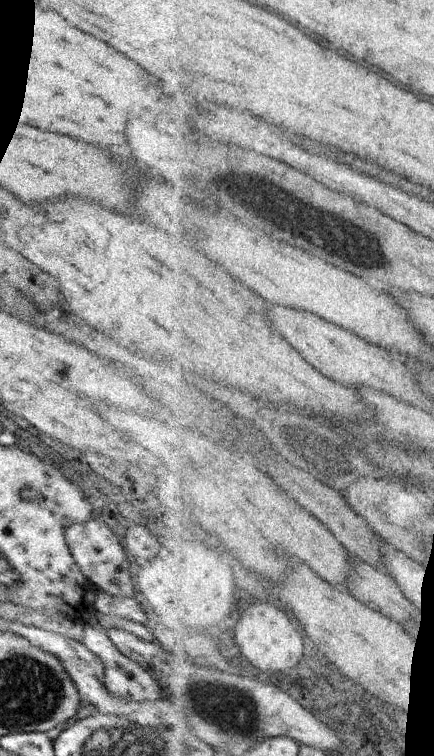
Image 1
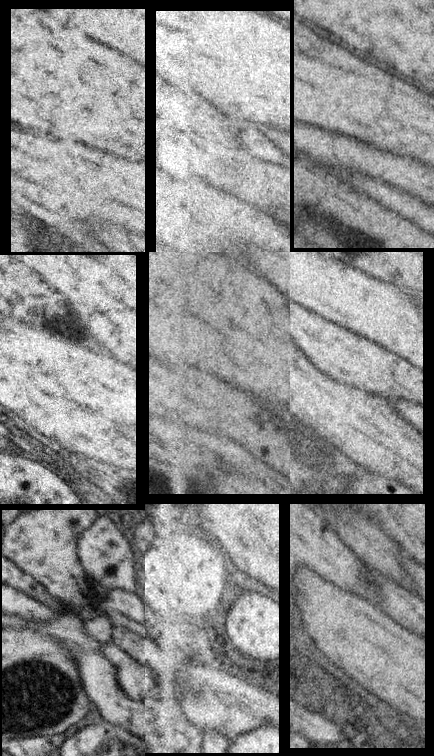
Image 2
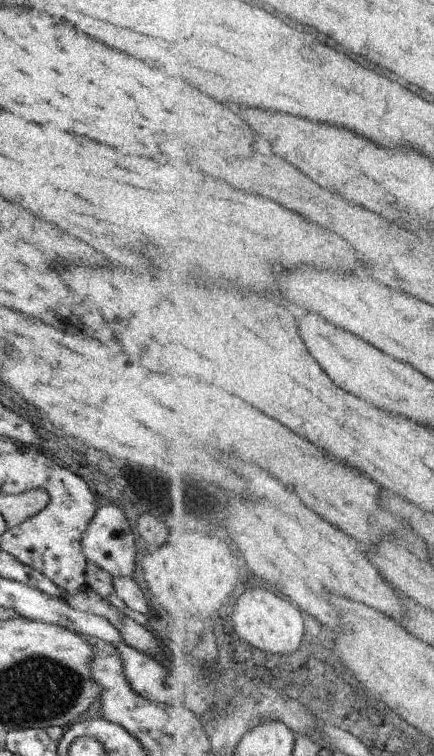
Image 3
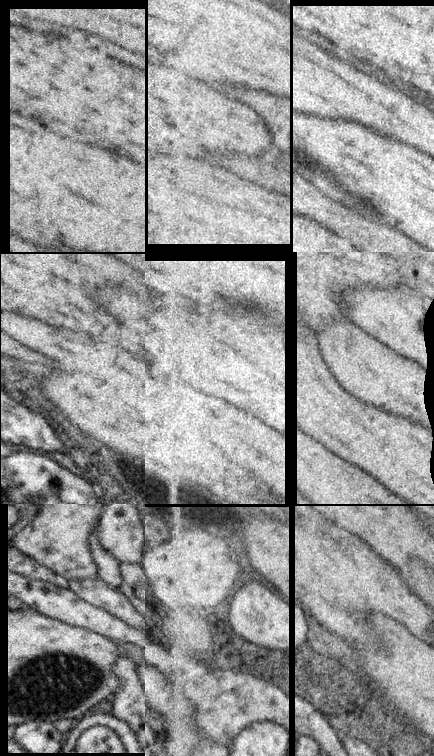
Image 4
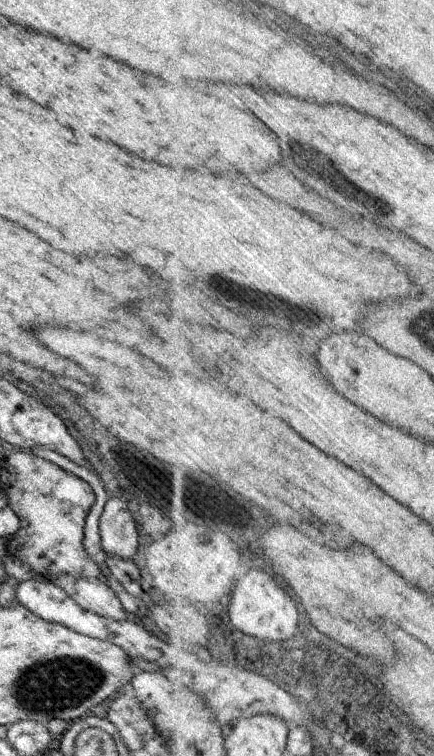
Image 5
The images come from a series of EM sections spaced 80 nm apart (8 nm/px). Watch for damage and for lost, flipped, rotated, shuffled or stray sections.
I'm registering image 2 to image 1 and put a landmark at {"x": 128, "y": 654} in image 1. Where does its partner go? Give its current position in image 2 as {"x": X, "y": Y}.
{"x": 130, "y": 659}

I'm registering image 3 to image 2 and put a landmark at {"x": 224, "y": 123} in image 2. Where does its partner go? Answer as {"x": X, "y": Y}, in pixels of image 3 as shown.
{"x": 213, "y": 113}

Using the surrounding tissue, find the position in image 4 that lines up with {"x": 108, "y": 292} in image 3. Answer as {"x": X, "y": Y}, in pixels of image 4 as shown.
{"x": 108, "y": 293}

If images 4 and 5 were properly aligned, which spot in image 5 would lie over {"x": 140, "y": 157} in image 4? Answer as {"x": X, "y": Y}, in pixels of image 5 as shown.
{"x": 131, "y": 149}

